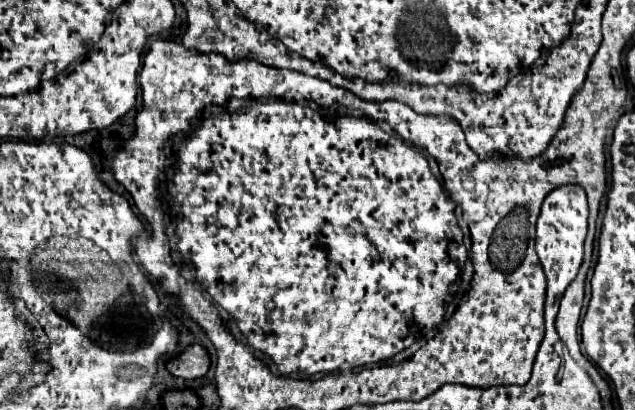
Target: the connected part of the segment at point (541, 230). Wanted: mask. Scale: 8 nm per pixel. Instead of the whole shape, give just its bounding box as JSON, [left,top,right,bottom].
[535,185,588,317]

